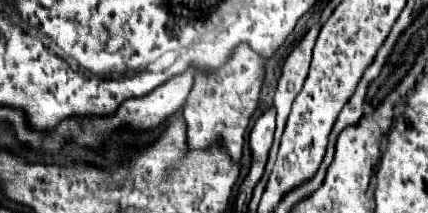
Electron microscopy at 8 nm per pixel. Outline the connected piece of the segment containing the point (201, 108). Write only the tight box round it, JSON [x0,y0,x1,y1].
[183,45,265,161]

